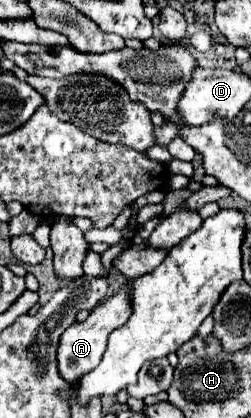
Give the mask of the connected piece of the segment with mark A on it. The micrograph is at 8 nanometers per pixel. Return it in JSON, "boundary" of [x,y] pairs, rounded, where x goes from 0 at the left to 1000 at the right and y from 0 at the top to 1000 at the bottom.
{"boundary":[[[510,670],[486,679],[486,689],[470,699],[454,699],[438,713],[422,713],[406,727],[390,727],[335,770],[287,775],[247,799],[239,828],[231,828],[239,900],[279,919],[311,919],[311,909],[343,890],[375,885],[406,861],[406,842],[422,842],[422,813],[430,813],[438,794],[454,794],[454,785],[478,785],[486,775],[502,775],[502,761],[518,761],[518,746],[526,746],[526,679]]]}

